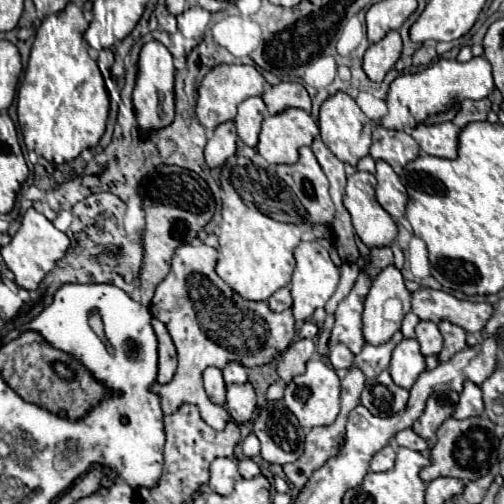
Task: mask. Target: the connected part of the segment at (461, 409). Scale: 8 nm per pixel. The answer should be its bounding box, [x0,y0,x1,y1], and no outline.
[453,383,483,419]

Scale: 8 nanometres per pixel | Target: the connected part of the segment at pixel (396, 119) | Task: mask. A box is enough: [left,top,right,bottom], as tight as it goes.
[379,57,495,131]

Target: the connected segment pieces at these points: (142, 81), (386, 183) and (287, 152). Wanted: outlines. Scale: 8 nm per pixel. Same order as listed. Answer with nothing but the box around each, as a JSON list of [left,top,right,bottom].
[[133,41,175,131],[377,161,407,219],[255,109,319,163]]

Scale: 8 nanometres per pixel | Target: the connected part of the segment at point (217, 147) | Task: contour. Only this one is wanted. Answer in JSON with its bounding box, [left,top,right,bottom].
[205,121,237,167]

